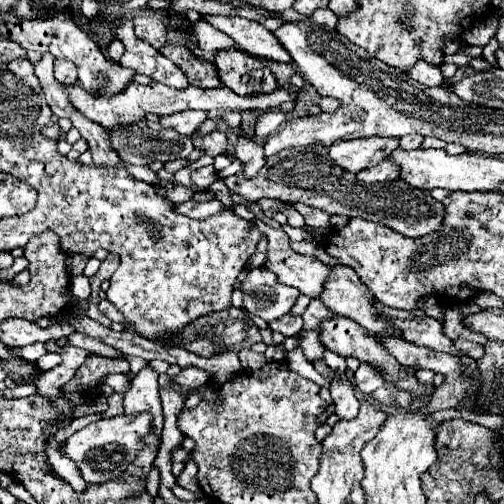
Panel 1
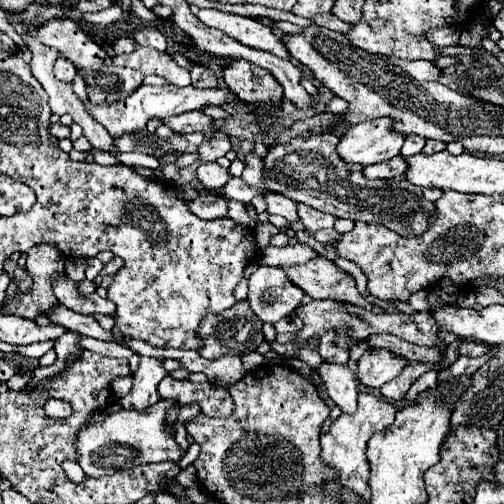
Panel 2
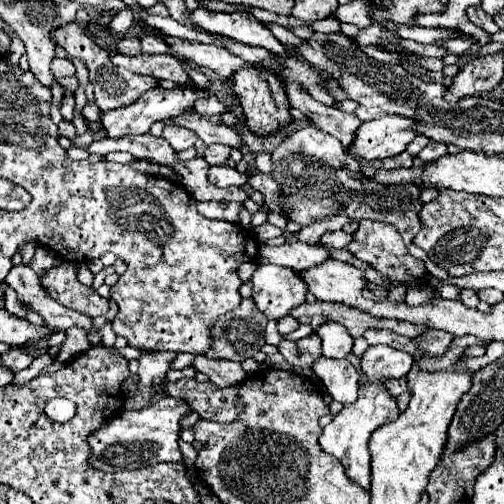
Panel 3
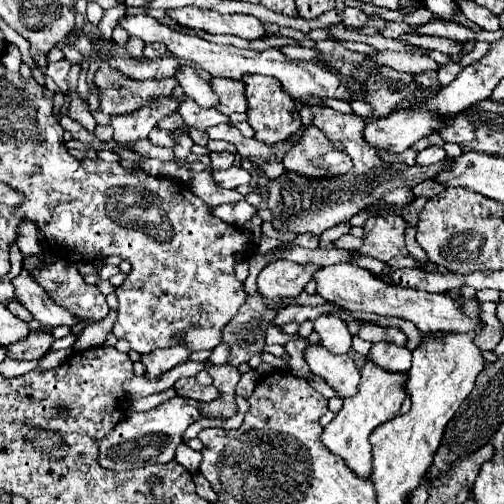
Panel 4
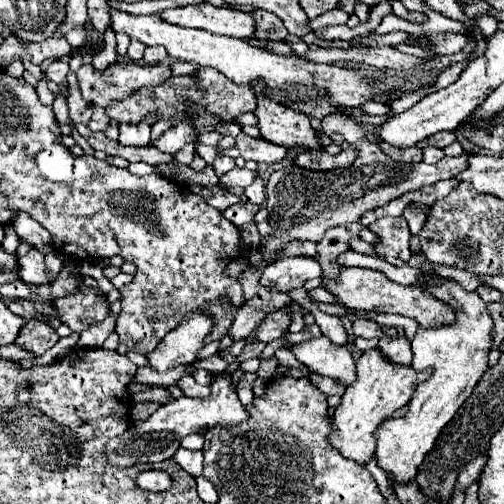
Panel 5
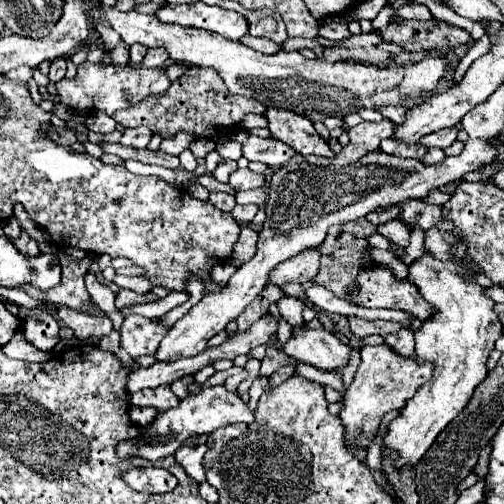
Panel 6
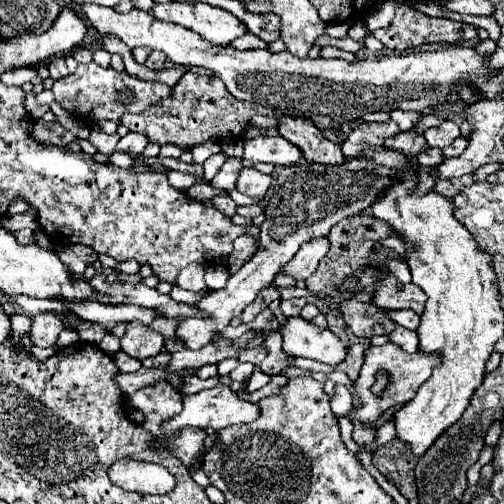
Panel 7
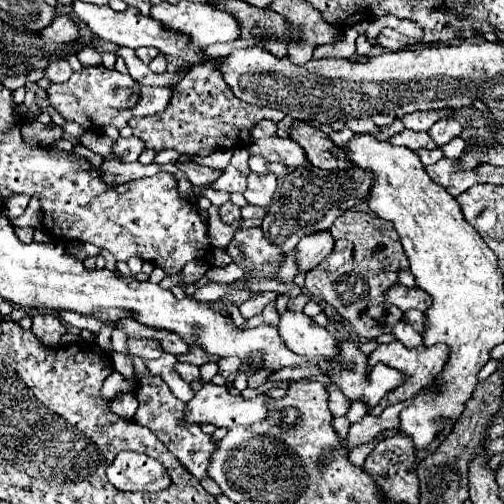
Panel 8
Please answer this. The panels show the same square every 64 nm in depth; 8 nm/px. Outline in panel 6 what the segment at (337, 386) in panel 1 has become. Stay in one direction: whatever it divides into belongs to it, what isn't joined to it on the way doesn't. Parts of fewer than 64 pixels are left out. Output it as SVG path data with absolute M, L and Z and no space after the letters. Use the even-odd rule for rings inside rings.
M294 328L294 336L282 350L294 360L306 362L322 372L344 368L350 360L350 348L326 330Z

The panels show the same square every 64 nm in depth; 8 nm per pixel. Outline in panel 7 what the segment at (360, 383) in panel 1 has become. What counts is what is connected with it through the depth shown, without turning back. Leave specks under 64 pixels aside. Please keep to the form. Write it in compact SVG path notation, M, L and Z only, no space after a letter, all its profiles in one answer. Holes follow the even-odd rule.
M398 326L394 332L388 334L388 338L390 338L390 342L398 344L398 346L400 346L404 352L408 352L408 354L418 352L418 336L416 336L416 332L412 332L412 330L408 330L408 328Z

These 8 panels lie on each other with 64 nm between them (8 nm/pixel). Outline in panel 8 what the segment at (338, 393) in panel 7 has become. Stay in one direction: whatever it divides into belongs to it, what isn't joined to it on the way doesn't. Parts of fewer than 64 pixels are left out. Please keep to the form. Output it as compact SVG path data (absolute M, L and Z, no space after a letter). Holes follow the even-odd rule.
M335 389L329 392L329 409L334 418L346 416L351 401L339 390Z

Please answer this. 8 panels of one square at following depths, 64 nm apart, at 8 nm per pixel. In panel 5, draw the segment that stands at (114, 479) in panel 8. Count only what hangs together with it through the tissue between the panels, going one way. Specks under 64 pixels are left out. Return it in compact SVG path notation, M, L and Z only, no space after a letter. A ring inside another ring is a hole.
M146 470L146 472L138 474L138 486L142 490L150 490L150 492L164 492L172 486L172 478L160 470Z

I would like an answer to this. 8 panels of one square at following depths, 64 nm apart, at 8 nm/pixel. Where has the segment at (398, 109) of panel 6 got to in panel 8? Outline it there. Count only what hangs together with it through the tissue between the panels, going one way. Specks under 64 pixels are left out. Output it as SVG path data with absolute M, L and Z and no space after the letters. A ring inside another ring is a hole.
M430 110L430 112L412 112L400 116L404 128L410 130L428 130L438 118L448 118L450 114L446 110Z

